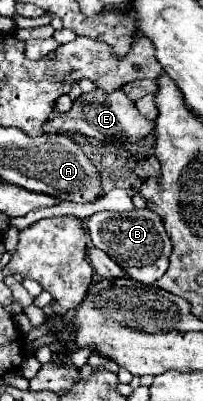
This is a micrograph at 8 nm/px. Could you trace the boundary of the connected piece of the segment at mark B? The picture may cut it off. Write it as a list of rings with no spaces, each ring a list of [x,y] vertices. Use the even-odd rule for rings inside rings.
[[[135,208],[131,212],[97,212],[87,220],[87,230],[93,246],[109,252],[121,266],[139,266],[139,282],[155,284],[169,268],[169,254],[173,250],[171,238],[159,214],[149,208]]]

